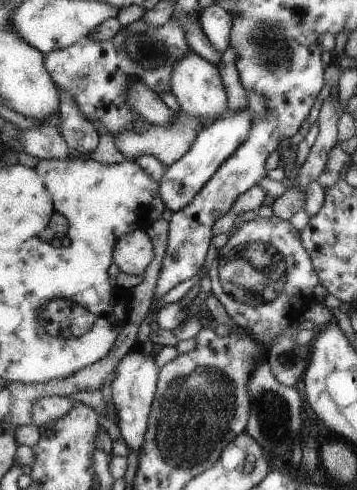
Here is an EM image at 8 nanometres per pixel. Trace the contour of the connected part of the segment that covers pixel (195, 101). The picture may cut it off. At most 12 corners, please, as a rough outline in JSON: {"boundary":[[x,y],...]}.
{"boundary":[[193,50],[173,61],[171,93],[194,119],[220,117],[218,66]]}

